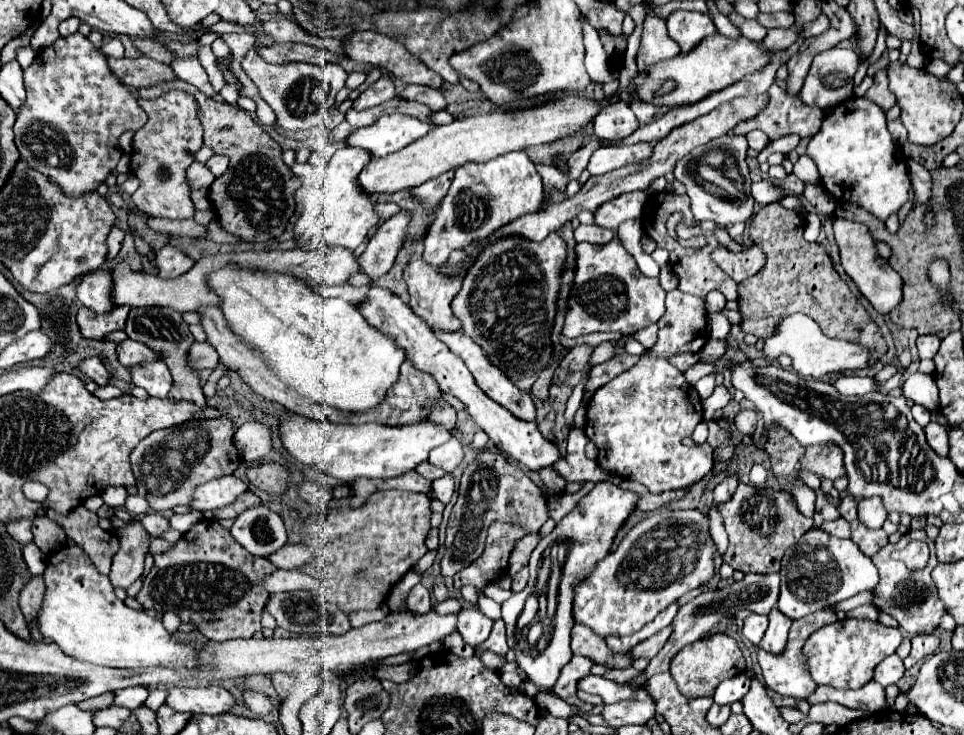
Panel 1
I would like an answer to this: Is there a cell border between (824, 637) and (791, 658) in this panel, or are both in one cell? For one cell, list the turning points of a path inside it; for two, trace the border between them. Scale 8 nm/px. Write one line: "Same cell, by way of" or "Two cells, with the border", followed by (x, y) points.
Two cells, with the border (818, 685), (811, 678), (802, 655), (804, 641), (816, 629), (838, 620)

